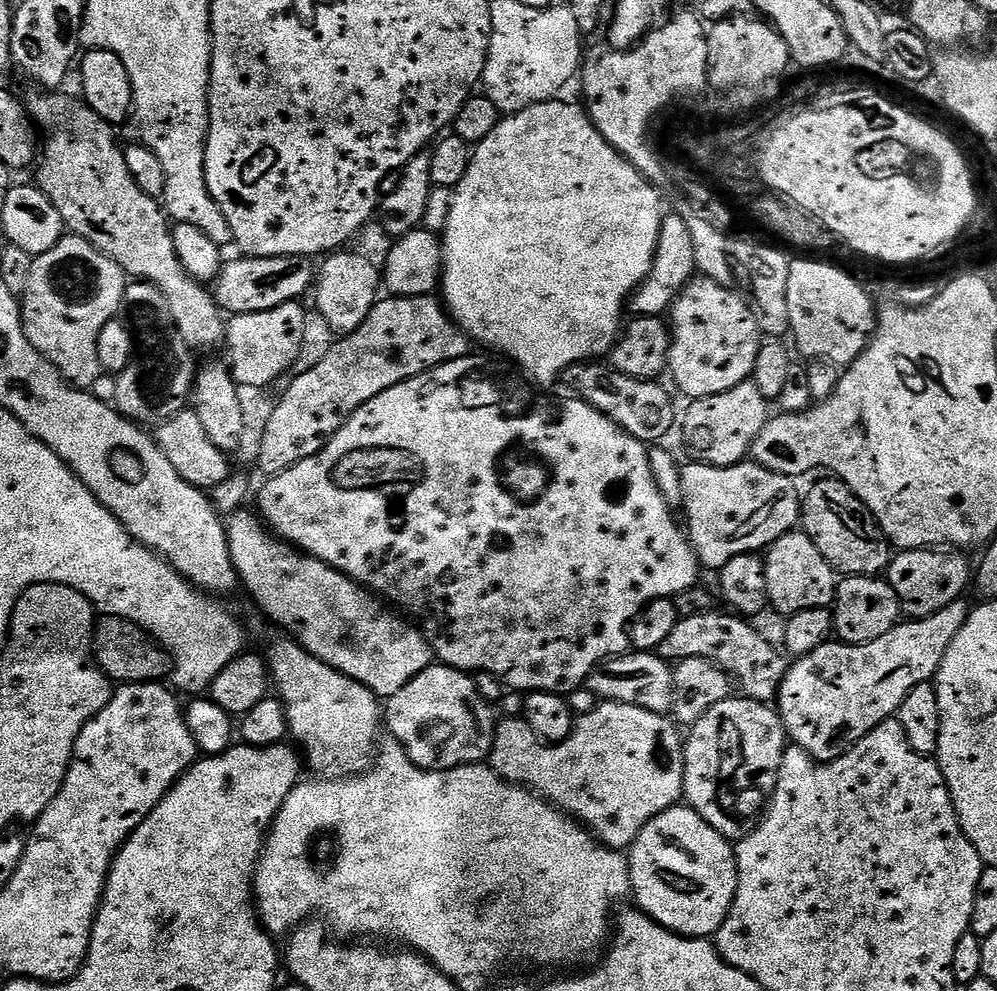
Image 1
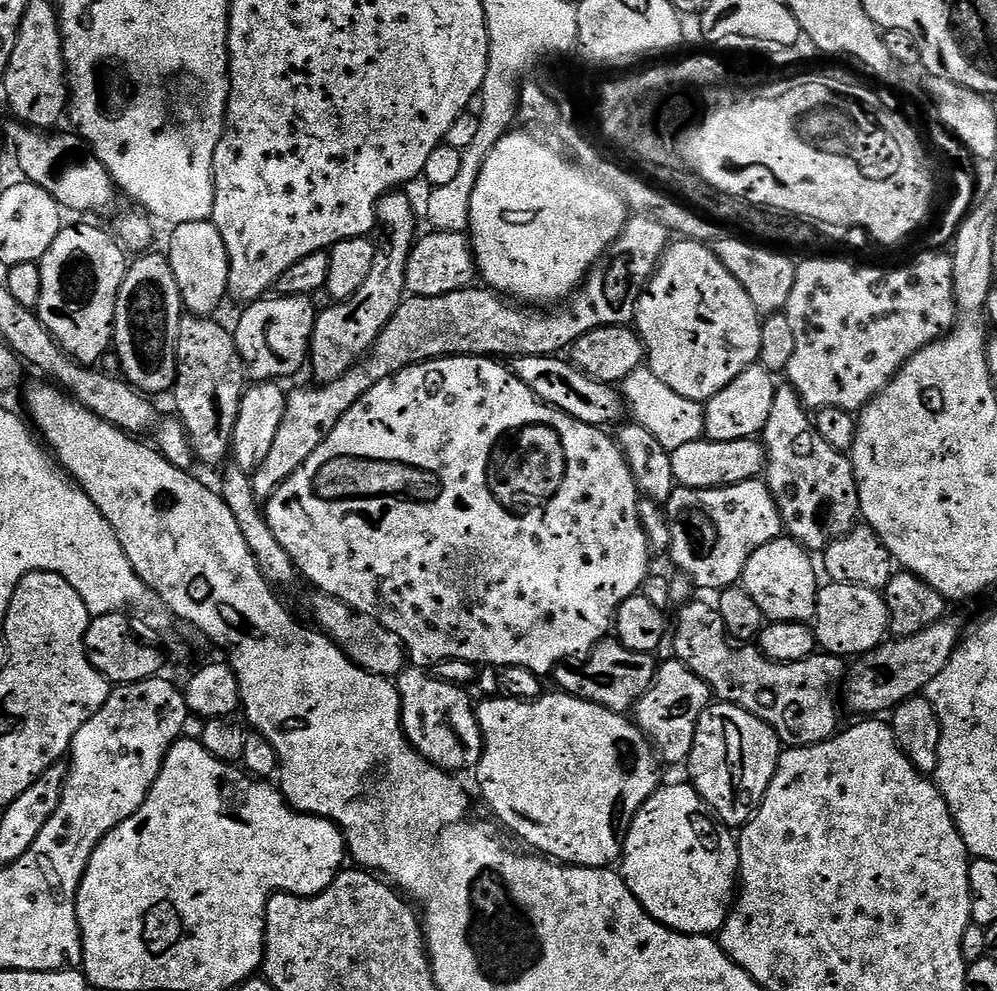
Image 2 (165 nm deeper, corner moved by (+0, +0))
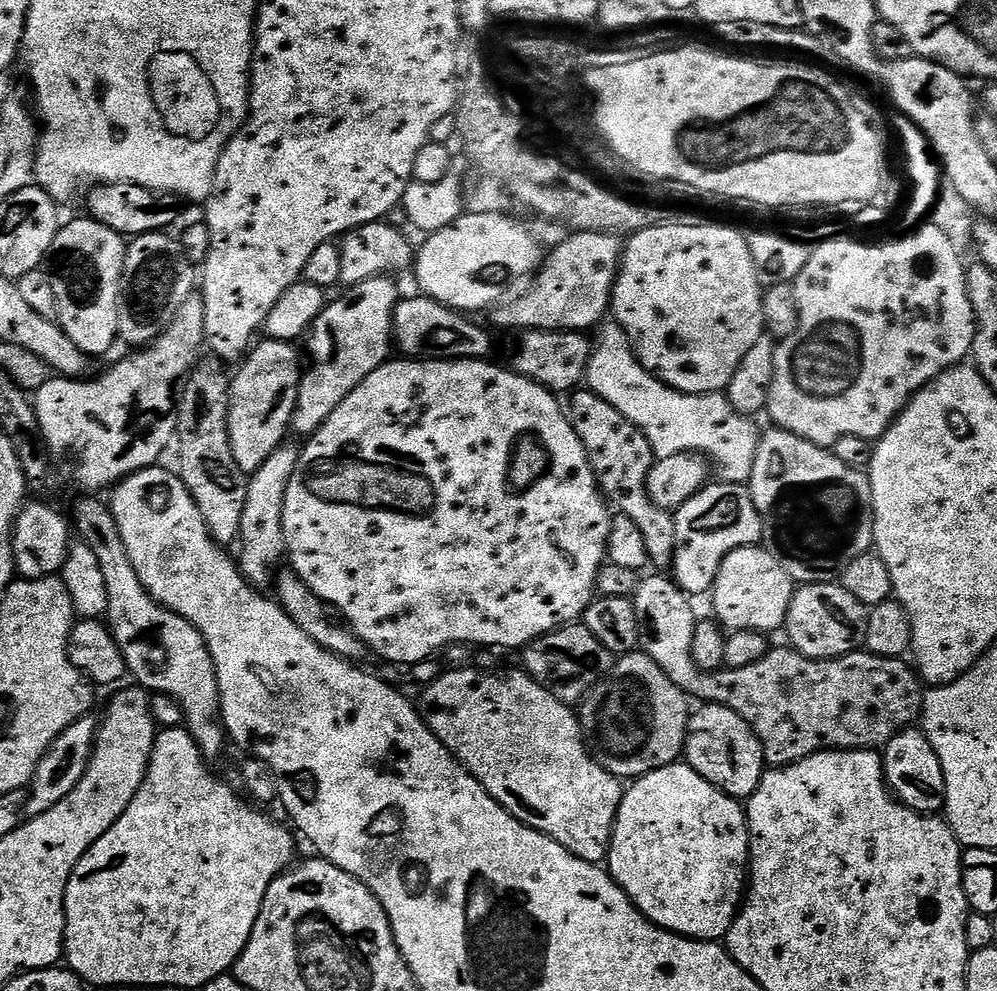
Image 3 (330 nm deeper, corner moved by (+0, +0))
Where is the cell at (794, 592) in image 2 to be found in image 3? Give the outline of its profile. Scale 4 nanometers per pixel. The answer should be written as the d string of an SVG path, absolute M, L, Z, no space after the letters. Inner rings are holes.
M762 546L739 548L720 564L710 599L715 619L732 632L780 632L790 610L794 581Z

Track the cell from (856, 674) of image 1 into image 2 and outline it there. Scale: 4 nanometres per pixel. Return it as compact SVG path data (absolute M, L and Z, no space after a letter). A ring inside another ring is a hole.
M942 618L913 636L889 639L875 652L867 652L859 657L853 663L856 665L847 669L846 679L842 684L842 696L844 692L849 706L856 712L864 712L860 714L884 714L903 700L923 693L928 683L944 669L961 643L959 622L948 619Z

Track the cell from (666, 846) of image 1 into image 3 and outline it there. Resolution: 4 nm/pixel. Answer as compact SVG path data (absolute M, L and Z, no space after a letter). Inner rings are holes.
M687 762L667 764L665 768L654 770L650 774L633 779L616 811L616 820L612 823L612 838L608 841L606 871L612 875L612 881L632 900L632 905L645 916L654 921L659 928L679 936L689 936L692 940L711 940L720 942L727 937L730 926L742 907L746 895L746 881L750 876L750 837L748 834L748 813L745 805L735 796L728 796L718 786L706 782Z

